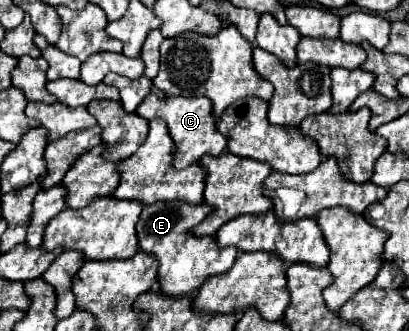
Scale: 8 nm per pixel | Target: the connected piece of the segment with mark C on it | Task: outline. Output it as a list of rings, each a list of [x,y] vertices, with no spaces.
[[[150,93],[136,109],[136,113],[144,119],[164,119],[168,123],[170,135],[176,143],[176,159],[174,159],[174,167],[184,169],[190,163],[198,161],[202,155],[210,153],[210,155],[220,155],[226,149],[226,137],[222,133],[218,133],[216,129],[216,117],[212,115],[212,101],[208,101],[206,97],[166,97],[166,99],[158,99],[154,93]]]

